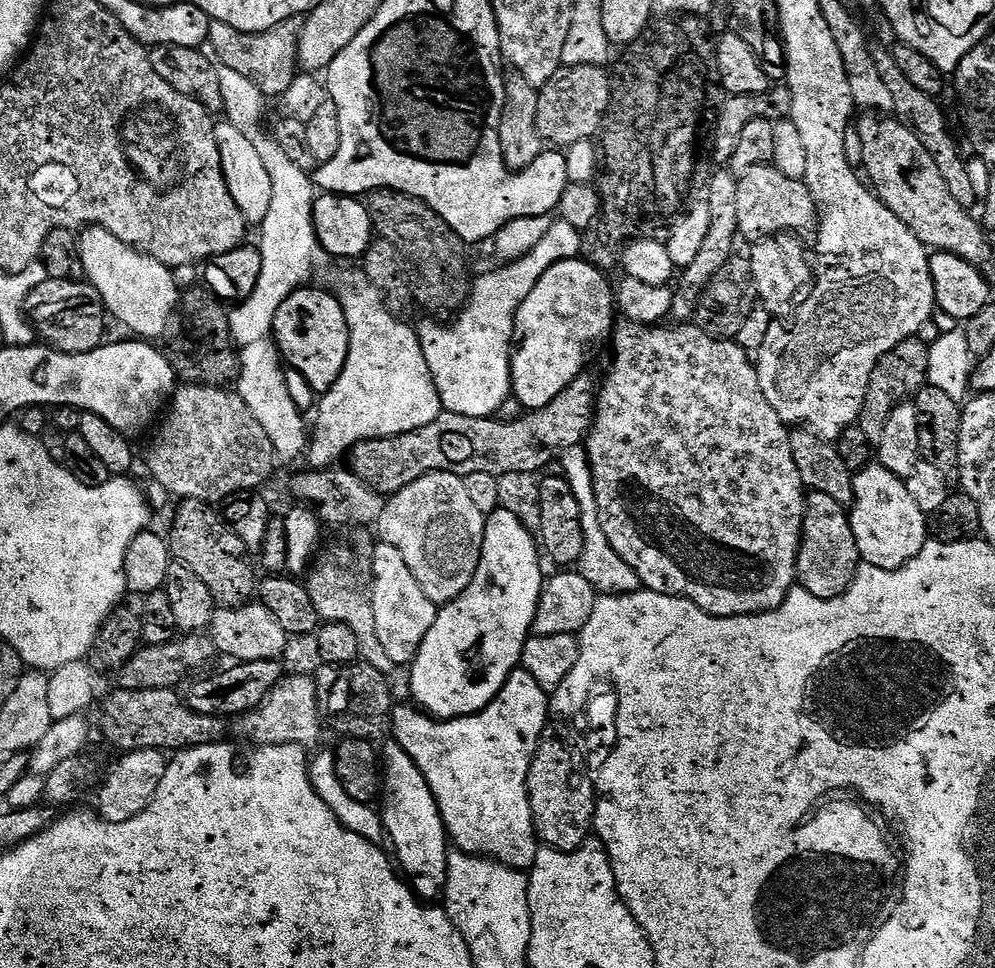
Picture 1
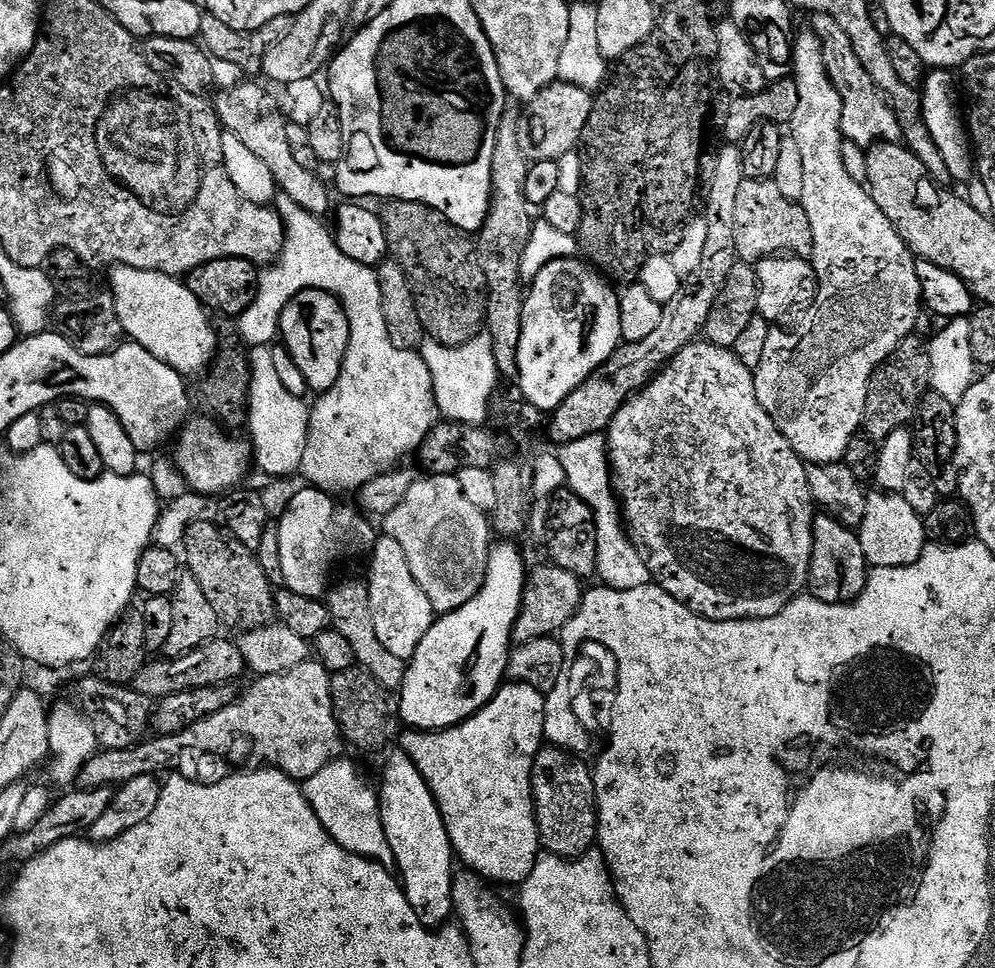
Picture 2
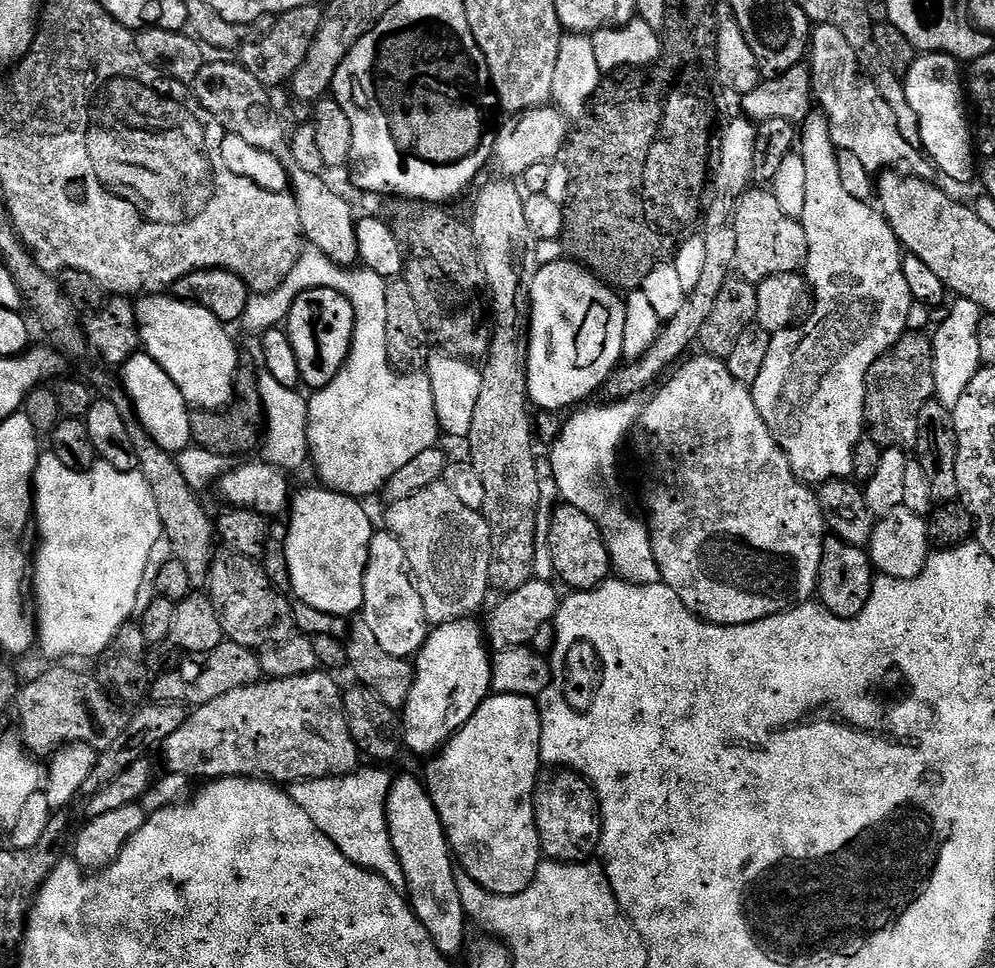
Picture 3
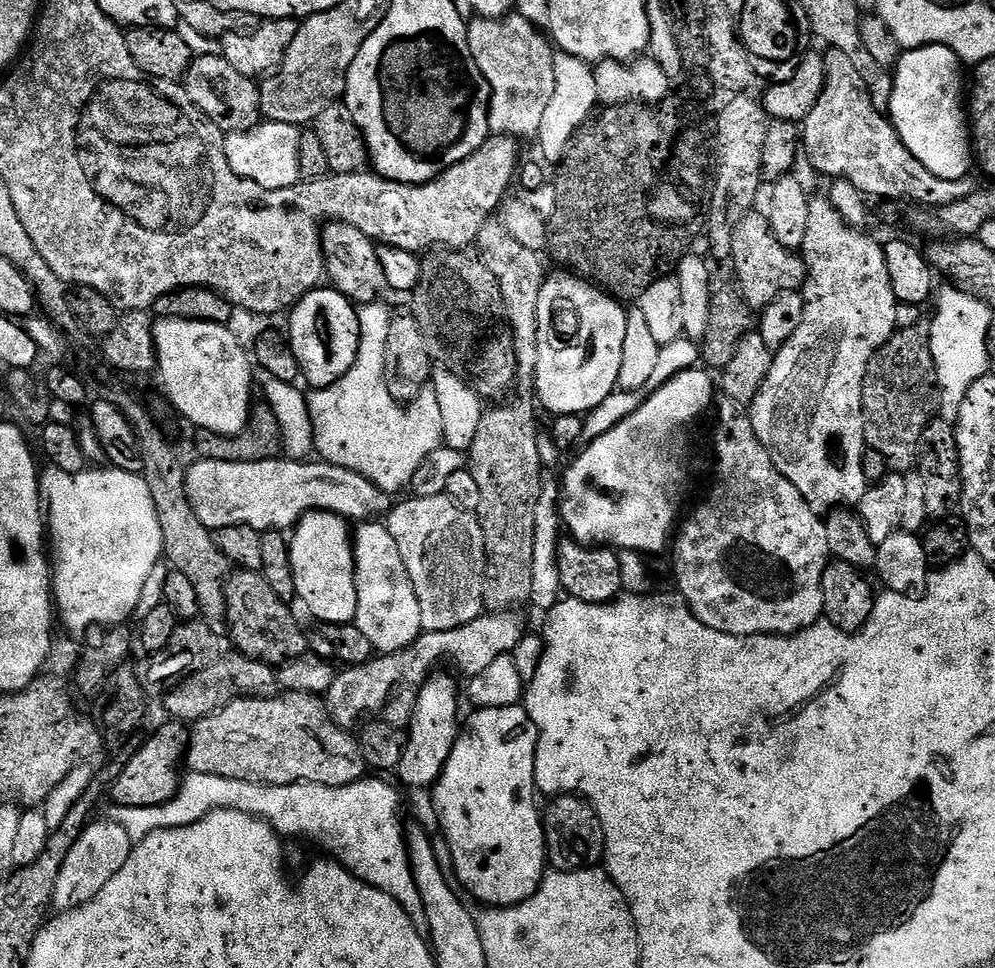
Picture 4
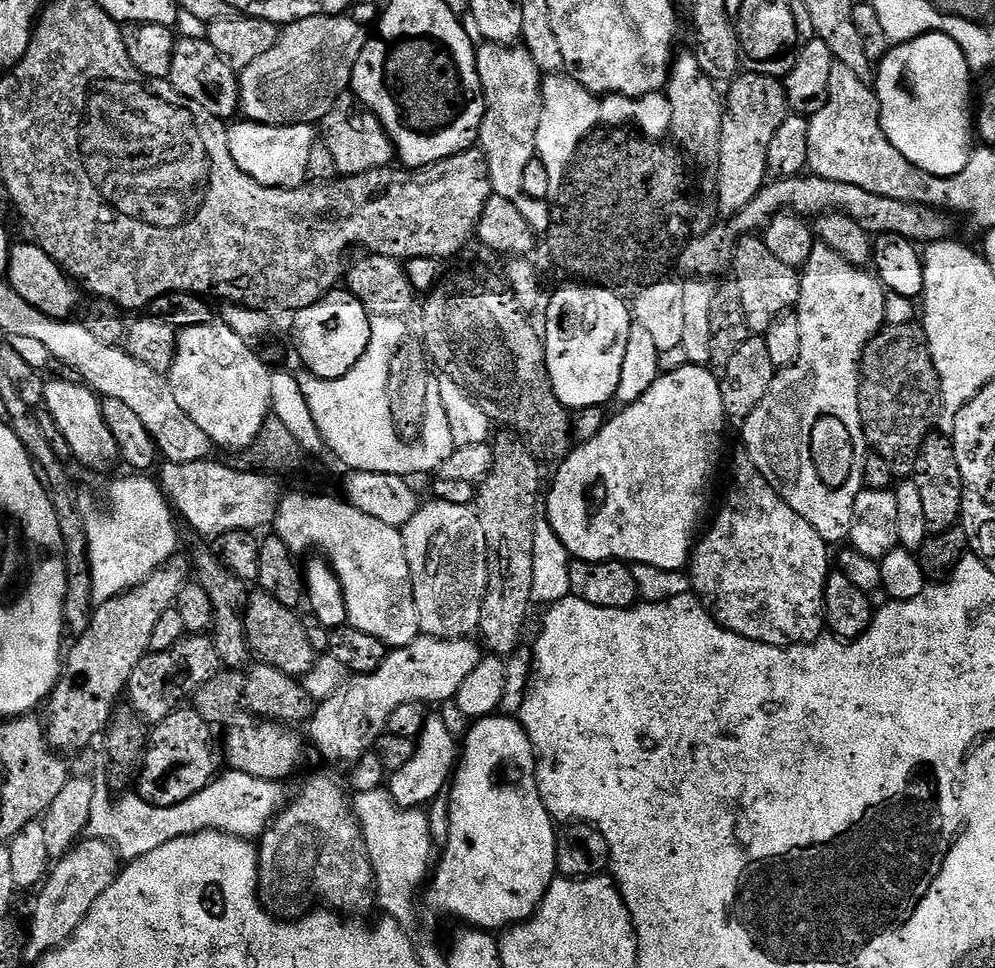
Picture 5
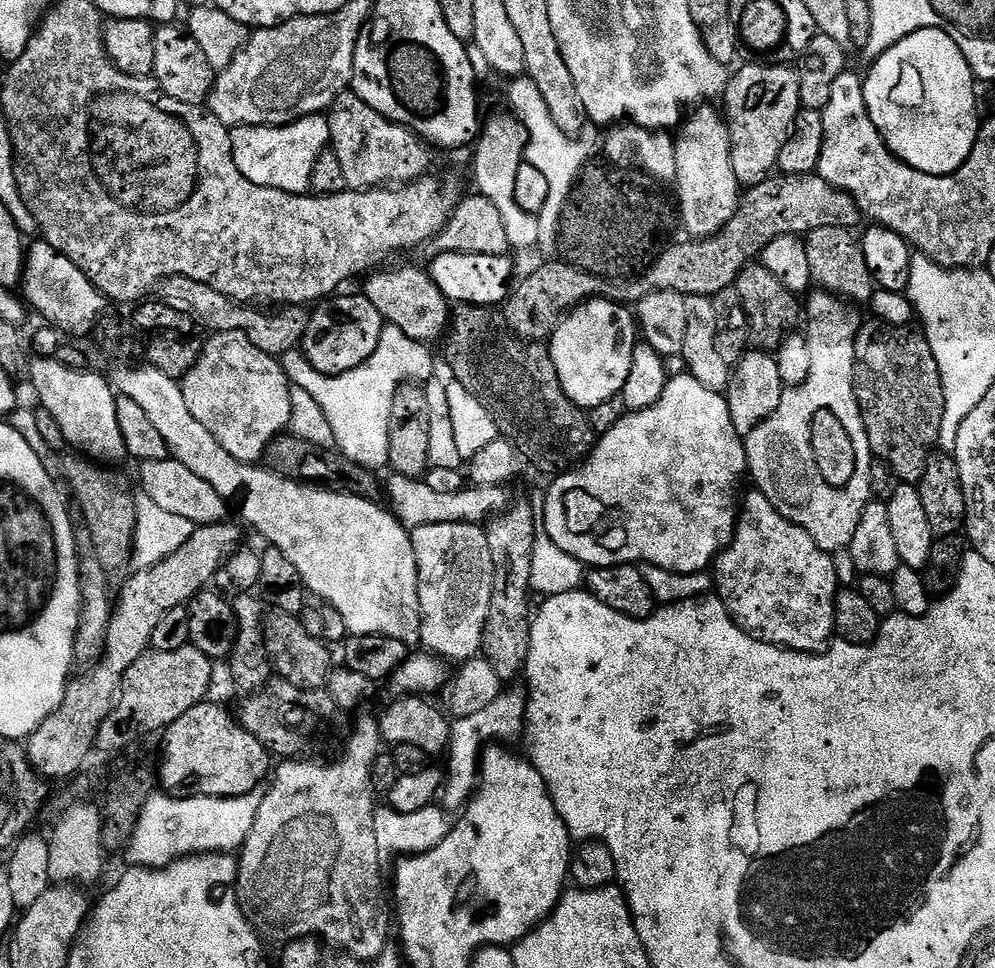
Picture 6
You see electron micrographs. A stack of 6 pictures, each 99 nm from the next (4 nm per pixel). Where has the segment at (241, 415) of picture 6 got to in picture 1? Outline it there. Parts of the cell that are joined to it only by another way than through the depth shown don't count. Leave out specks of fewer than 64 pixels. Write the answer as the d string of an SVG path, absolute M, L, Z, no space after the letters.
M89 226L79 233L82 266L87 283L98 290L107 315L129 328L131 335L156 342L168 332L172 315L177 315L182 304L181 289L176 289L173 269L145 256L132 245L122 242L110 230Z

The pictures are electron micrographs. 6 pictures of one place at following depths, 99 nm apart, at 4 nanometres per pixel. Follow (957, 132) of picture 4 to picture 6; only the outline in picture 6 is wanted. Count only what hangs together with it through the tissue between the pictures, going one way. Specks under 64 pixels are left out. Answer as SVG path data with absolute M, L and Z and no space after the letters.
M923 28L902 38L890 50L871 61L872 69L863 77L866 110L880 132L885 146L904 163L931 176L957 172L976 145L976 87L978 81L958 50L958 42L937 28Z

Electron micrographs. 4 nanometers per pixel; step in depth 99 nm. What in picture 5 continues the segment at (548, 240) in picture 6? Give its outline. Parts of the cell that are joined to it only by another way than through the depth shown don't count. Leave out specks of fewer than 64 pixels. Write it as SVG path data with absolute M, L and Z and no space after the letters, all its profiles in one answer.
M548 78L543 81L541 87L543 112L539 116L539 126L535 136L536 155L539 163L546 167L550 177L552 196L560 192L568 164L578 151L581 140L592 131L594 124L600 121L600 100L593 93L586 91L576 80L563 79L556 81L556 78Z

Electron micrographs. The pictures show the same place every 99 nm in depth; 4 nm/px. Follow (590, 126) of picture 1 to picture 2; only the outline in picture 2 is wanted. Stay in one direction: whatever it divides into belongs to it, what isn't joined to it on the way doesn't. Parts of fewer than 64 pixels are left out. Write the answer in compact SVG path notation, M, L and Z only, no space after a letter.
M557 82L549 84L532 100L527 101L528 116L522 120L522 147L529 161L555 160L573 151L581 143L584 127L592 113L594 96L589 89Z

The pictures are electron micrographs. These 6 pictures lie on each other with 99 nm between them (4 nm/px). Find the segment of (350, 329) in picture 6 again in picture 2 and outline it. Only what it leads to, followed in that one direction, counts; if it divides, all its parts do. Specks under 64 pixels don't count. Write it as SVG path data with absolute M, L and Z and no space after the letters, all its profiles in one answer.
M305 288L297 292L295 298L282 310L278 332L284 335L282 344L288 349L290 358L294 358L294 366L302 370L302 378L306 378L309 393L328 392L334 382L338 382L350 342L350 326L344 307L329 292Z

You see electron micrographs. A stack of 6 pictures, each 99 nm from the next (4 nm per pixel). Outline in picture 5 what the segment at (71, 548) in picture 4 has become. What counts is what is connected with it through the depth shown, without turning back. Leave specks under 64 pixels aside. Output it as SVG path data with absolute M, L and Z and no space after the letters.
M128 474L125 480L114 481L108 492L108 513L100 517L92 514L87 519L88 556L97 605L130 591L177 555L178 520L167 496L151 475Z

